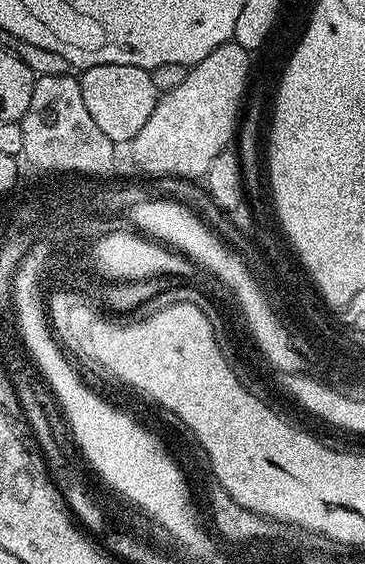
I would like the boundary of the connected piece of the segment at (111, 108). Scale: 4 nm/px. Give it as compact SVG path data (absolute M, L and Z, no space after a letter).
M127 64L86 66L80 71L79 81L83 92L83 104L87 104L87 112L91 112L91 120L95 120L95 124L99 124L99 128L103 131L103 136L110 138L115 144L132 143L133 137L143 128L143 124L147 124L151 112L157 106L159 97L157 89L155 84L151 84L149 71L143 68L135 68Z

